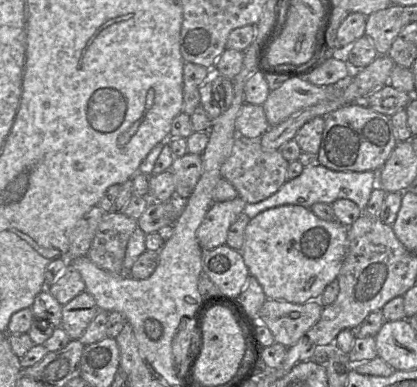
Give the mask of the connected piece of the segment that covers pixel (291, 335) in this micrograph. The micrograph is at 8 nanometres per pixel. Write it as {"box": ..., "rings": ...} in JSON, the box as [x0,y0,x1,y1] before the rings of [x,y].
{"box":[256,299,322,348],"rings":[[[266,299],[256,321],[269,328],[276,343],[288,348],[320,319],[322,310],[319,300],[295,304]]]}

